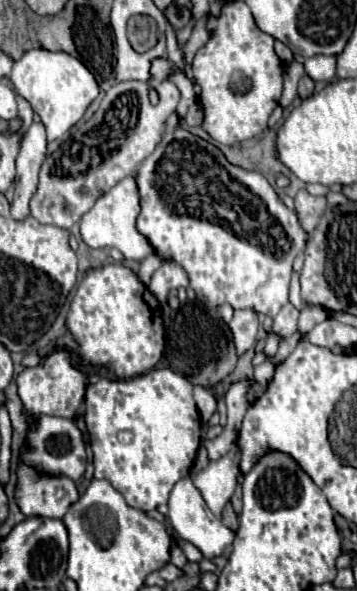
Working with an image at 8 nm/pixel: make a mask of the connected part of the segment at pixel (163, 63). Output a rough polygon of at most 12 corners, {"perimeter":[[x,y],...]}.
{"perimeter":[[169,57],[151,61],[149,101],[159,101],[155,83],[169,81],[173,63]]}

